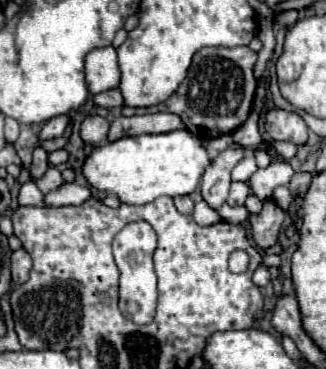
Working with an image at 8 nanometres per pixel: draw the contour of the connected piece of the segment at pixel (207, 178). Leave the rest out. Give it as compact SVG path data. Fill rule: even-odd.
M232 145L218 153L218 157L208 165L208 169L202 175L202 197L210 203L210 207L218 209L226 199L228 199L228 189L230 189L230 171L242 161L246 155L246 149L242 145Z

